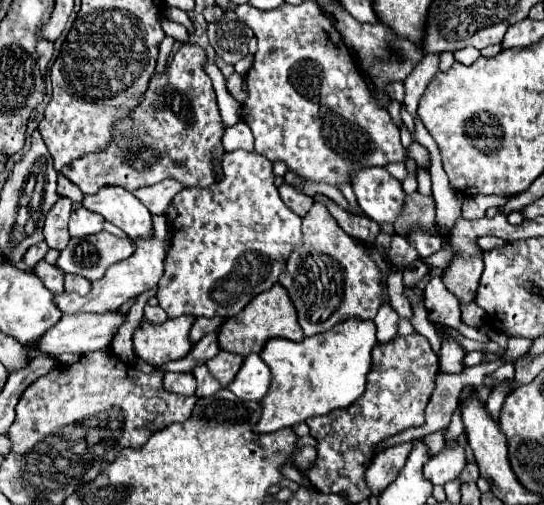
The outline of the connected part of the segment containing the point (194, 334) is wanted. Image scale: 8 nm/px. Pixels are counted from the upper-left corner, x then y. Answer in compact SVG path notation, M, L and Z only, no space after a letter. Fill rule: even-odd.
M201 317L201 319L195 319L193 329L191 329L191 333L189 333L191 341L193 341L193 343L197 343L203 335L217 331L217 329L221 327L221 323L223 323L223 319L221 319L221 317L213 317L213 319L209 319L209 317Z

